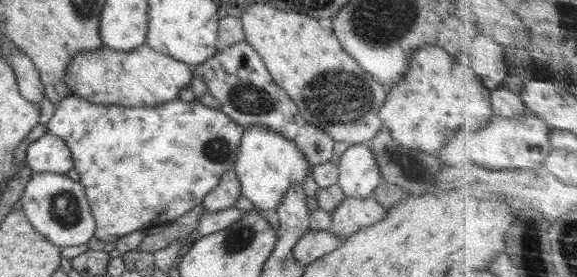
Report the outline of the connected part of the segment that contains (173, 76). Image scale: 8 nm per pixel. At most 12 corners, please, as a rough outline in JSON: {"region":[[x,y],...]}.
{"region":[[146,43],[73,55],[64,82],[91,103],[153,107],[189,64]]}

